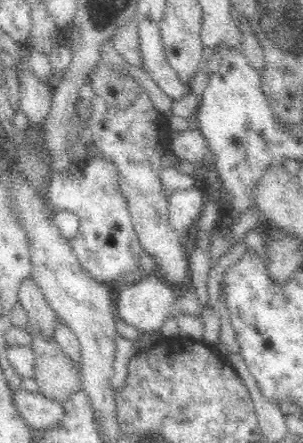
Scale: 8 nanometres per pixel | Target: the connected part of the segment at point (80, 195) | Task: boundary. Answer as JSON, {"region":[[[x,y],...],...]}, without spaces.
{"region":[[[91,153],[77,167],[74,165],[71,170],[56,175],[48,185],[47,195],[50,209],[54,214],[66,211],[77,215],[79,231],[68,242],[72,251],[75,252],[79,265],[85,268],[91,278],[107,285],[107,283],[113,281],[118,282],[119,279],[129,275],[140,265],[141,255],[144,251],[134,230],[126,197],[120,190],[120,175],[117,166],[113,162],[105,160],[103,155]]]}

